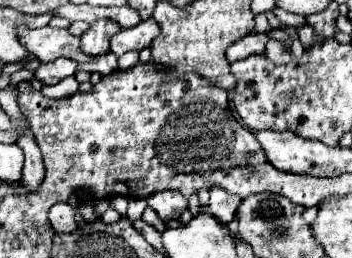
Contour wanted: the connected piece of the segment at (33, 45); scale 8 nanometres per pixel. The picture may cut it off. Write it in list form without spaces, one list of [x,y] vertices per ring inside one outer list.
[[[44,26],[38,30],[20,28],[18,38],[26,46],[26,50],[32,52],[40,62],[52,62],[60,56],[80,60],[80,62],[92,62],[98,58],[98,56],[82,54],[80,38],[60,28],[52,28],[52,26]]]

